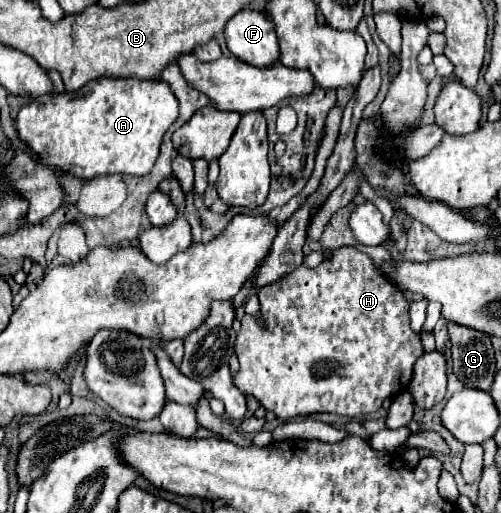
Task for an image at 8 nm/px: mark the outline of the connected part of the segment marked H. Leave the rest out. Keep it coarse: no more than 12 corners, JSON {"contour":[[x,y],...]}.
{"contour":[[352,246],[262,286],[234,384],[284,422],[376,412],[424,354]]}

